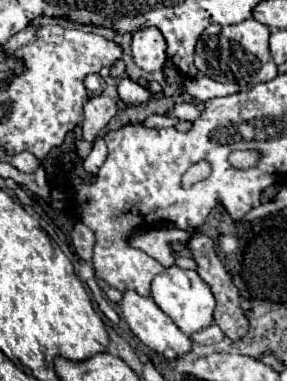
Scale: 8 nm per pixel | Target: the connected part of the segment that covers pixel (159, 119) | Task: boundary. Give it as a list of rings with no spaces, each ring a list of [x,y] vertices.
[[[150,115],[144,119],[144,127],[150,127],[150,129],[160,129],[160,127],[174,127],[178,123],[178,119],[172,119],[172,117],[166,117],[166,115]]]

